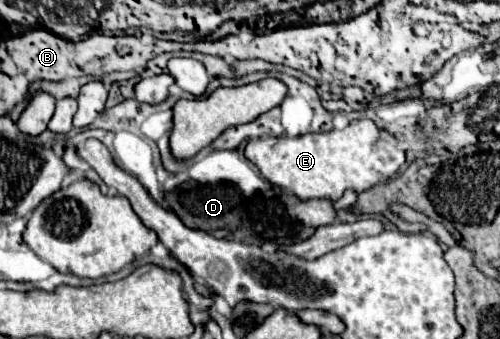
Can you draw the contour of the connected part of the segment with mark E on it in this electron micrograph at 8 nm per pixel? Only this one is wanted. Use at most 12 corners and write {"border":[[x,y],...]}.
{"border":[[371,119],[251,139],[245,157],[299,199],[337,201],[405,163]]}

